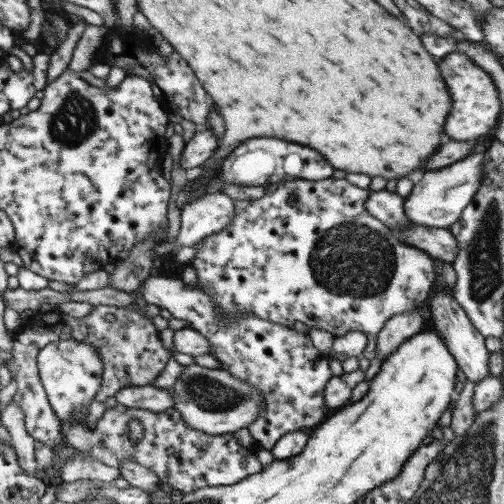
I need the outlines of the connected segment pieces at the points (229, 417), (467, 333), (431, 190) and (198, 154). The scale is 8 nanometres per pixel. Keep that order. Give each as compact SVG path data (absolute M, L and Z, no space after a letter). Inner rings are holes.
M193 363L185 366L181 379L172 388L175 394L175 408L183 414L183 420L189 428L201 430L211 436L230 434L249 428L259 417L259 411L265 407L265 394L251 386L247 380L233 376L229 370L204 367Z
M434 272L434 274L434 286L426 299L427 325L432 330L437 331L437 335L443 339L447 351L455 359L459 370L463 372L466 380L477 384L481 378L488 376L487 356L489 356L490 352L485 348L484 338L479 334L479 331L475 330L465 316L464 310L455 302L452 297L452 290L447 288L445 284L439 284L437 282L437 272Z
M483 152L473 153L447 166L422 173L419 182L412 184L409 196L403 198L405 215L410 222L421 226L448 229L459 220L461 211L479 189L483 174Z
M199 128L194 137L185 143L179 166L184 170L205 166L219 148L219 141L211 128Z

